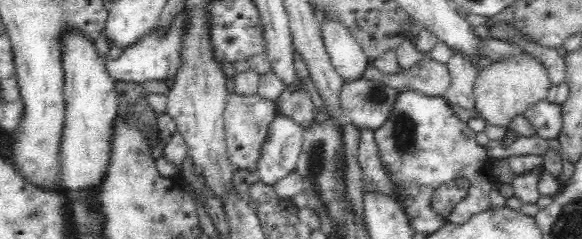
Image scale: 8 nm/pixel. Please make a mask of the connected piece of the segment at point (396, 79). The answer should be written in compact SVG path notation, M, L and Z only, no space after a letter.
M431 58L422 60L396 74L384 74L376 66L367 66L360 78L383 83L398 91L406 91L406 88L411 88L430 96L441 97L451 83L451 74L447 65Z

